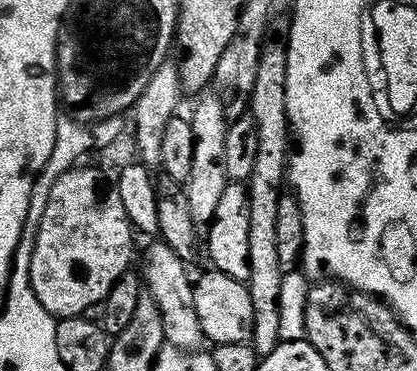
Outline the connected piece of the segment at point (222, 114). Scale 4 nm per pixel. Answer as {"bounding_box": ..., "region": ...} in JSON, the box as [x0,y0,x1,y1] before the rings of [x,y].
{"bounding_box":[184,94,228,225],"region":[[[203,94],[198,104],[194,107],[194,115],[189,116],[194,134],[194,152],[192,153],[192,173],[188,173],[188,181],[184,184],[188,197],[188,209],[192,213],[195,225],[209,225],[216,213],[216,204],[224,193],[226,184],[226,167],[224,161],[224,141],[228,120],[226,109],[217,94]]]}

